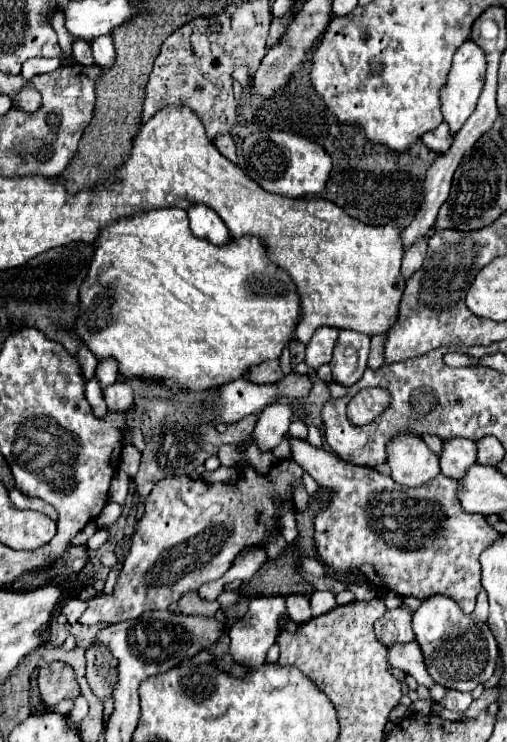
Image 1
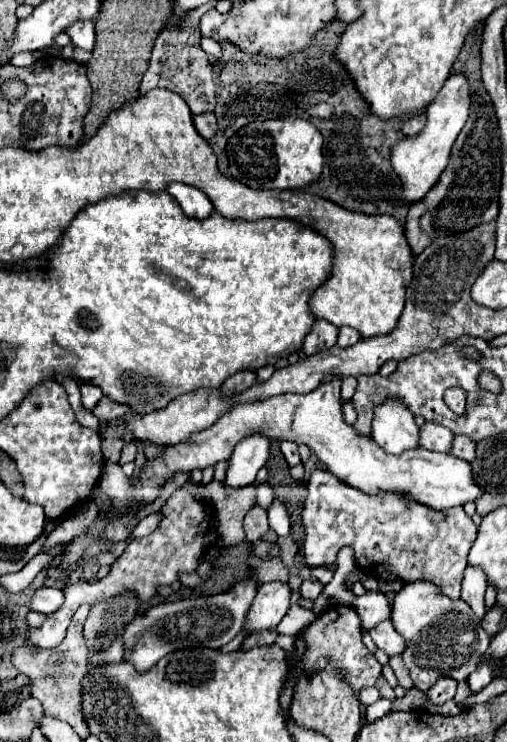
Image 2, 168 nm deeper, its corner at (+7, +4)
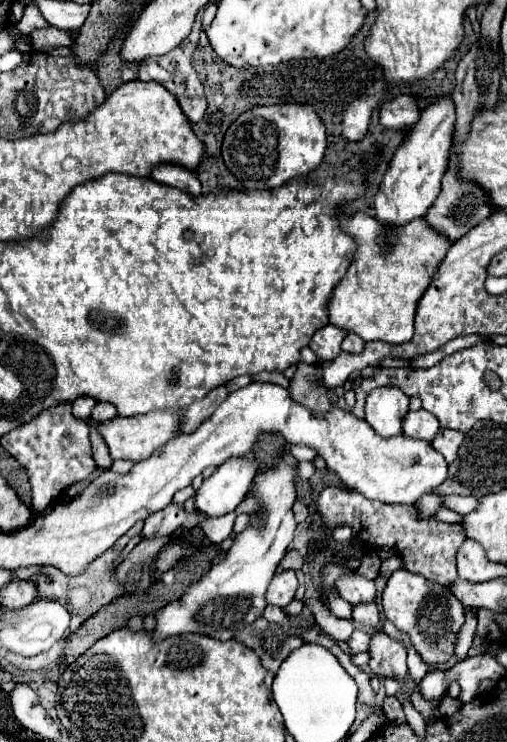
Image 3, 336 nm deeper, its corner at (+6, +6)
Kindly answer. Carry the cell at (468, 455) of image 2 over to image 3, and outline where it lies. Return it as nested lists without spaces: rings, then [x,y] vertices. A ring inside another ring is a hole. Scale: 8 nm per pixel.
[[[440,429],[438,437],[434,437],[432,447],[444,455],[444,459],[448,463],[452,463],[458,457],[458,447],[462,443],[464,435],[460,431],[452,431],[452,429]]]

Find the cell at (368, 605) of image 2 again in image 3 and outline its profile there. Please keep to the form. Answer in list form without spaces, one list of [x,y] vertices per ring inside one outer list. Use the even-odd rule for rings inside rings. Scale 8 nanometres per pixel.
[[[350,571],[344,577],[338,577],[336,579],[336,589],[338,589],[338,595],[342,599],[346,599],[350,605],[374,603],[376,601],[374,581],[358,575],[356,571]]]

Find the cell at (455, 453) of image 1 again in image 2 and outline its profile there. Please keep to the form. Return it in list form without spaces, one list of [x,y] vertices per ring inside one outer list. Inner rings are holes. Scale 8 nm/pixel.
[[[425,423],[421,427],[421,447],[437,453],[451,453],[453,443],[453,431],[447,427],[441,427],[437,423]]]

